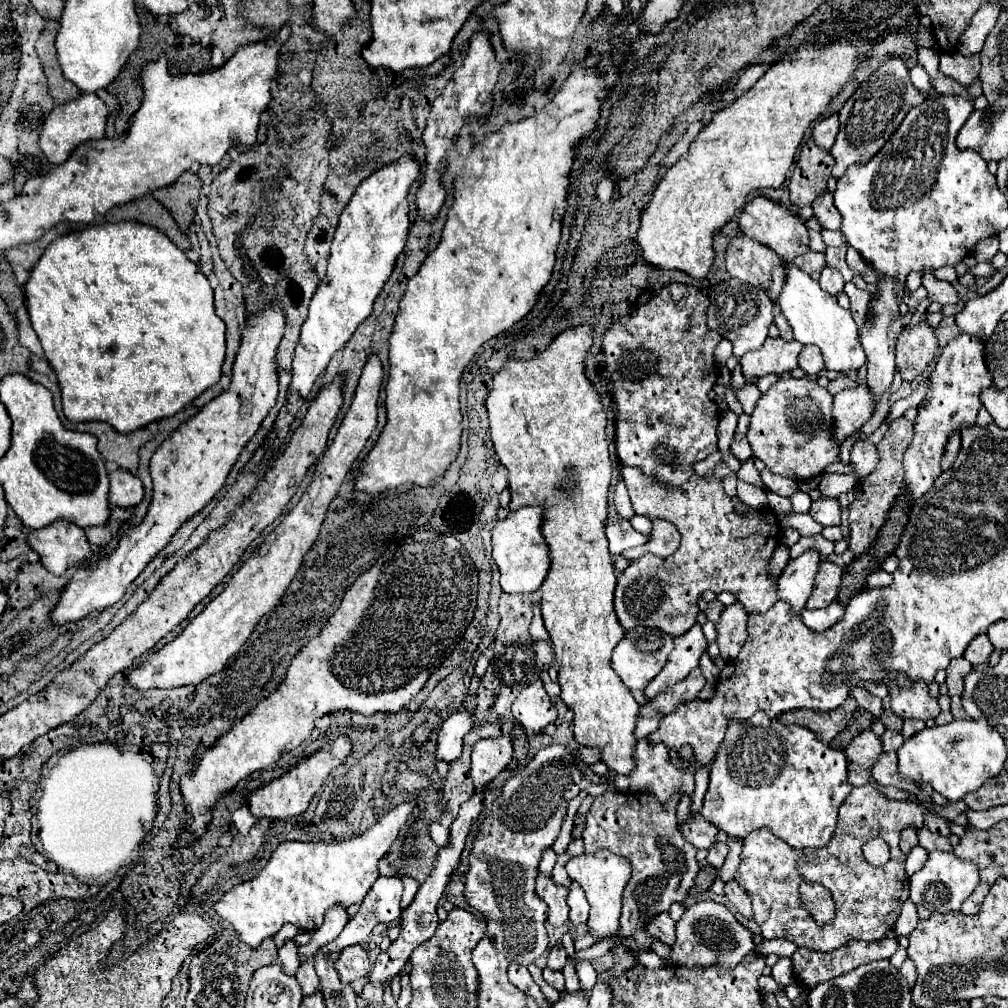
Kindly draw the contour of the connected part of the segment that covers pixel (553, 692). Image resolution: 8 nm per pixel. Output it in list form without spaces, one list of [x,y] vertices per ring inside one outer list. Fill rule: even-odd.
[[[548,671],[542,672],[542,674],[540,674],[540,678],[544,683],[544,688],[546,688],[546,692],[548,692],[548,696],[550,696],[552,700],[556,700],[556,698],[558,698],[558,694],[560,694],[560,686],[558,686],[556,682],[552,682],[548,674]]]

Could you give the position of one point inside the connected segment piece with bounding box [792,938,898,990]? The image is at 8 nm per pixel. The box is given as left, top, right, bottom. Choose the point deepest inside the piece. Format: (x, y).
(811, 968)

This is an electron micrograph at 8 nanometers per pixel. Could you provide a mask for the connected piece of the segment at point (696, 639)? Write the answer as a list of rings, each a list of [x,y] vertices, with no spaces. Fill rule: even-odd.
[[[694,624],[692,630],[688,630],[684,636],[674,638],[674,650],[668,656],[668,662],[664,664],[662,672],[644,688],[646,698],[654,698],[656,694],[668,690],[668,686],[680,682],[694,670],[700,662],[700,656],[708,650],[708,640],[702,632],[700,624]]]

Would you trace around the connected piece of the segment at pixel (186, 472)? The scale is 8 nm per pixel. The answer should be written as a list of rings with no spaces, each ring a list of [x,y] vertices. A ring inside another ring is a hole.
[[[272,306],[246,320],[242,344],[234,360],[234,376],[230,388],[208,402],[194,418],[186,420],[154,452],[150,460],[154,494],[144,520],[126,530],[112,554],[96,560],[94,564],[88,562],[88,566],[78,568],[72,580],[64,586],[60,602],[50,614],[56,624],[82,620],[92,610],[104,610],[106,606],[116,604],[124,596],[126,588],[134,582],[134,578],[170,542],[178,528],[194,514],[198,514],[224,486],[242,446],[256,434],[260,422],[276,404],[278,376],[274,354],[282,334],[284,314],[278,306]],[[242,404],[252,404],[252,410],[242,414]]]

